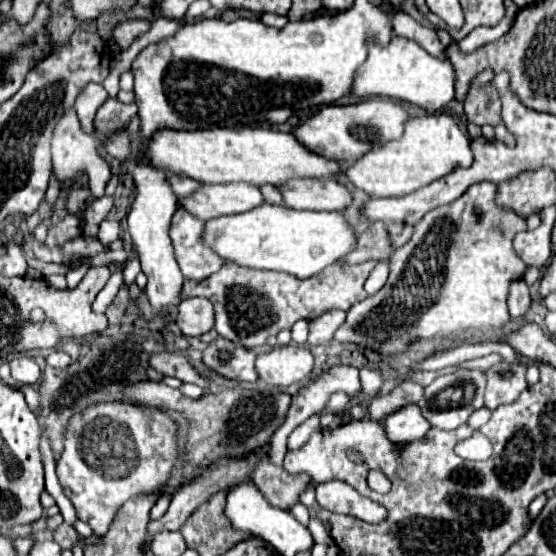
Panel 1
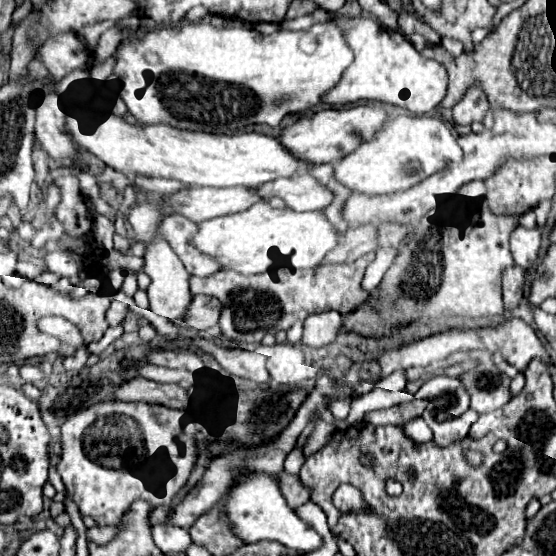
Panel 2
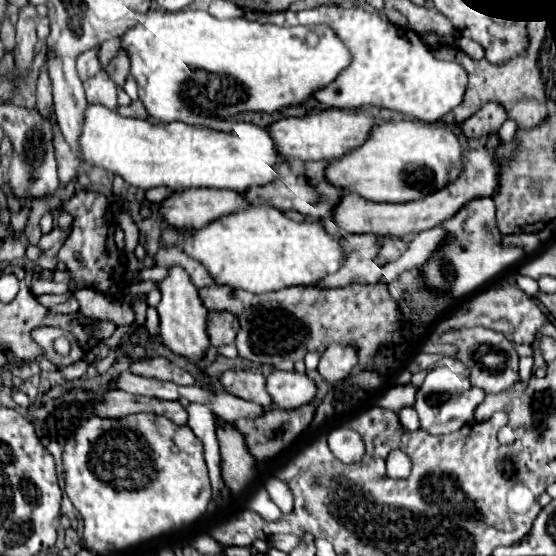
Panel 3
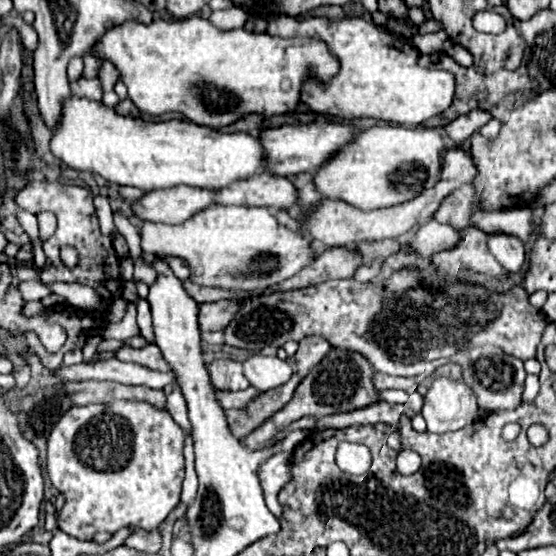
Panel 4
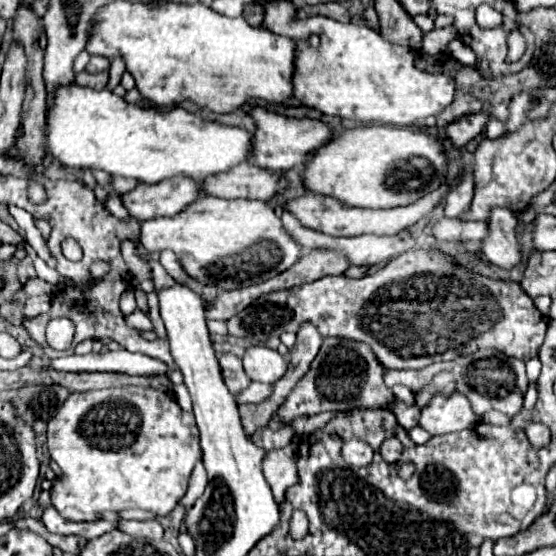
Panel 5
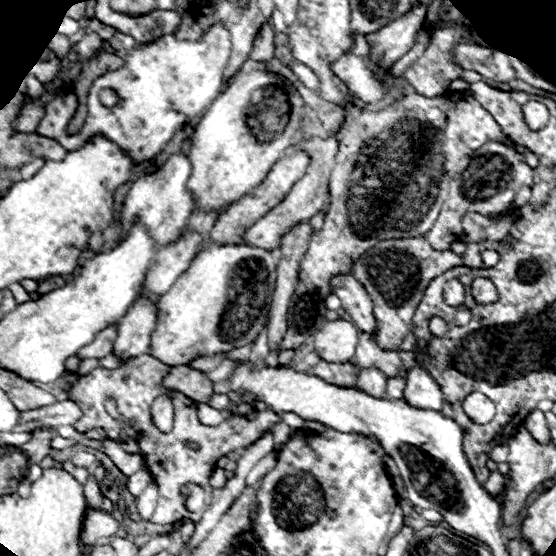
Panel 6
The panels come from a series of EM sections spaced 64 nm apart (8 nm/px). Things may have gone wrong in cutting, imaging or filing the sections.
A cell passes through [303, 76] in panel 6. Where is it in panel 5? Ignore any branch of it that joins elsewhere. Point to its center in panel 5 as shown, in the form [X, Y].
[458, 204]

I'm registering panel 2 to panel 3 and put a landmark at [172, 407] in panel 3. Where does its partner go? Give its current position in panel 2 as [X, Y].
[172, 390]

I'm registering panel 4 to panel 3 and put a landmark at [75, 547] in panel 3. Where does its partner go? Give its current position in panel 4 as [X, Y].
[56, 531]

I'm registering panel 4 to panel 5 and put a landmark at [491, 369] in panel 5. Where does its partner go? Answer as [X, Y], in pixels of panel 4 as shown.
[490, 367]

